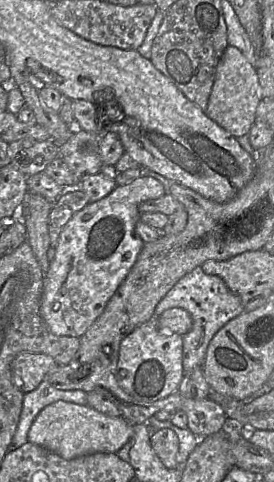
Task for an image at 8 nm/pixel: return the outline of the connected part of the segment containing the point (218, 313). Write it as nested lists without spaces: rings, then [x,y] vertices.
[[[196,267],[184,275],[158,302],[154,315],[157,317],[170,308],[182,308],[192,318],[192,327],[182,336],[182,364],[184,374],[202,367],[207,348],[214,335],[230,320],[244,313],[240,298],[229,290],[222,278],[206,274]]]

